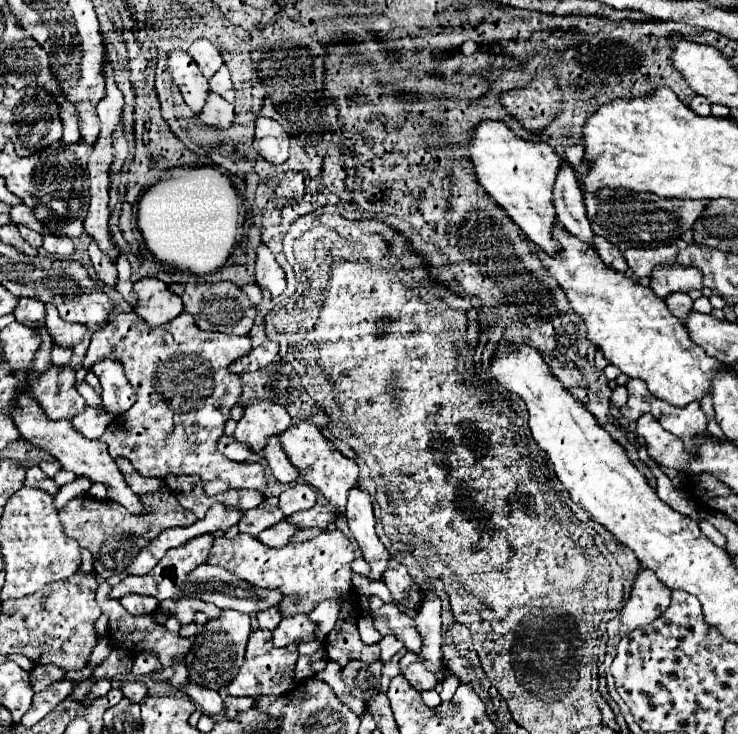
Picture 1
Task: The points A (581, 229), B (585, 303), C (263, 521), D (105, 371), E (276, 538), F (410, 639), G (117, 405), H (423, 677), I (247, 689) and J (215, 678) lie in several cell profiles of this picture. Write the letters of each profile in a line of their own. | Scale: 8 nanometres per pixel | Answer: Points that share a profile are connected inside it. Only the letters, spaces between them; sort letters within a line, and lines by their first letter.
A
B
C
D G
E
F
H
I
J

